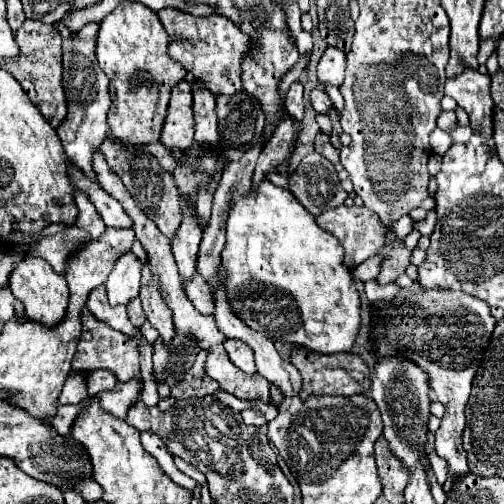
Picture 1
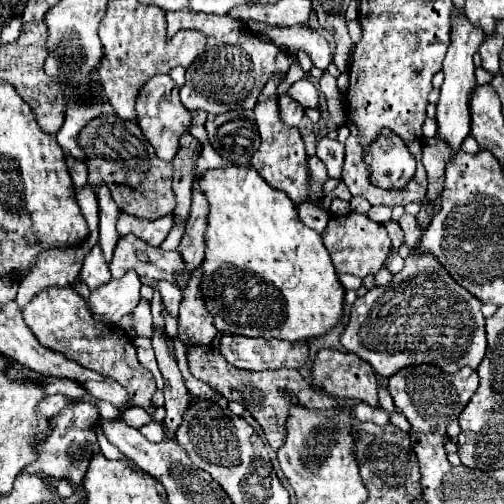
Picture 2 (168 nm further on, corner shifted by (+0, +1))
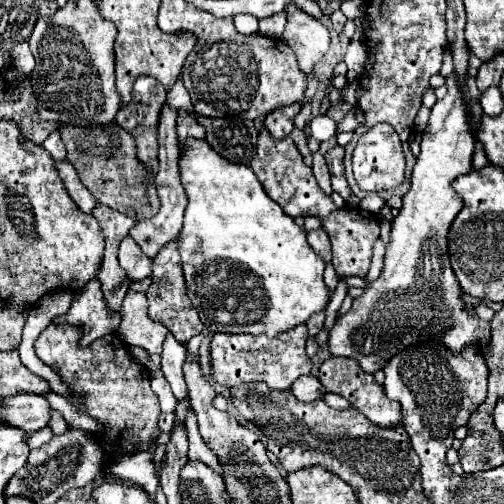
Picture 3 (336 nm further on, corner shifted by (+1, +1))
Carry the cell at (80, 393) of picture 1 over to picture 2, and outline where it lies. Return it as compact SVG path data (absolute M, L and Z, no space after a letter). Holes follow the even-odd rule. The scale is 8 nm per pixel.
M54 394L54 396L46 396L40 404L38 404L38 408L36 408L36 412L40 414L40 416L44 416L44 418L54 418L56 416L56 412L60 412L60 408L64 408L66 406L66 402L68 402L68 398L66 396L60 396L60 394Z

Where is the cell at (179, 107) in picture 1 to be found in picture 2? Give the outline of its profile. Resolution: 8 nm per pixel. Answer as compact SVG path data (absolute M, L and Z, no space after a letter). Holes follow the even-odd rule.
M168 74L152 76L152 80L144 82L140 96L136 98L136 124L144 132L146 140L154 146L156 156L172 162L172 158L178 152L178 140L180 140L182 132L186 132L190 128L190 112L180 102L178 86L174 84L174 80Z

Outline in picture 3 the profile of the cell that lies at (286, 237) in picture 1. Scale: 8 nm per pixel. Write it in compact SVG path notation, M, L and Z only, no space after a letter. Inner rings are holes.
M187 140L185 146L187 150L179 158L179 168L189 206L179 234L179 254L187 292L203 326L213 334L267 334L269 338L277 338L325 310L331 300L331 292L323 282L325 260L309 246L305 230L265 194L249 166L221 158L205 140Z

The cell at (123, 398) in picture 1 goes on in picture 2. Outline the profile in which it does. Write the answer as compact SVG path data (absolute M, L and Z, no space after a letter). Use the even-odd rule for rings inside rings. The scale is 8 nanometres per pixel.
M78 402L78 404L66 404L64 410L52 418L52 432L48 434L46 442L40 448L40 454L36 458L34 464L30 464L28 468L24 468L24 472L28 474L46 474L52 478L52 482L48 484L50 490L56 490L60 480L70 480L72 484L82 484L84 474L88 470L90 458L94 456L94 452L98 452L98 442L92 434L92 424L98 418L98 408L94 404L88 402Z

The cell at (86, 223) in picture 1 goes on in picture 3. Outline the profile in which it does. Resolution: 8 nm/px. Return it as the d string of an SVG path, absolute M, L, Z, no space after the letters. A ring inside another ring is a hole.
M53 132L45 142L43 142L43 148L55 158L55 160L67 160L67 152L65 152L65 144L59 136L59 132Z

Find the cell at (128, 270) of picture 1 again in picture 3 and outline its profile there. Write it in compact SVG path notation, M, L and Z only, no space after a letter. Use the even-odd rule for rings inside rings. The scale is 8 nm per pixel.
M93 278L75 294L75 300L73 300L69 312L55 320L63 320L69 324L83 324L83 338L79 344L89 346L99 336L119 330L121 310L117 310L113 314L109 312L101 284L97 278Z

